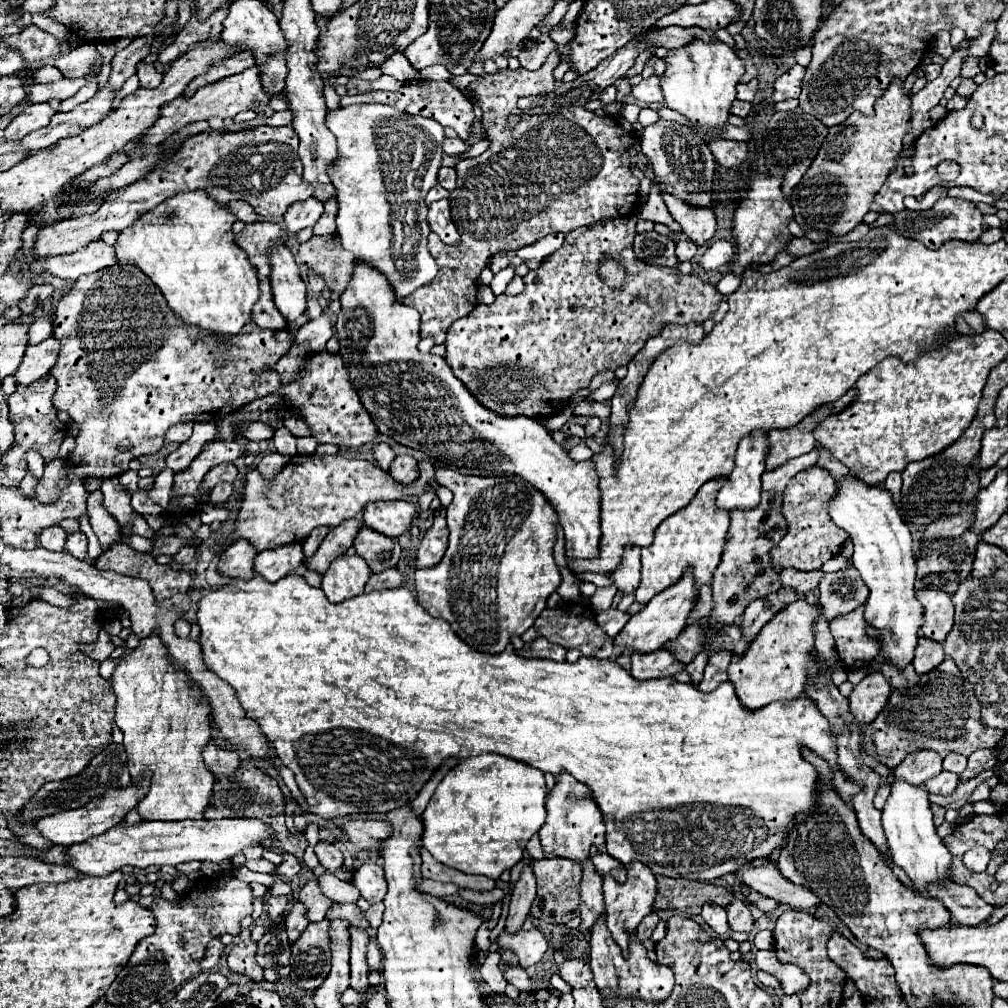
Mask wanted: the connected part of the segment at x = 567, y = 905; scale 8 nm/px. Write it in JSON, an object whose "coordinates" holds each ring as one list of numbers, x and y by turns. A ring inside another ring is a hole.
{"coordinates":[[539,859,531,863,535,879,537,879,537,897,531,905,529,915,547,923,567,923,579,915,579,883,583,877,583,869,579,863,571,863,567,859]]}

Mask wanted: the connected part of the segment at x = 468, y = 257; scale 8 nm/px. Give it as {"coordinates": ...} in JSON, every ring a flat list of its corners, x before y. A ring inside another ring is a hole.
{"coordinates":[[553,51,551,59,547,59,547,63,539,71,527,71,523,67,515,71,499,69,491,75,481,75,469,85,473,93,473,97,469,99,483,109,481,123,485,137,491,141,491,145,483,155,463,159,455,165,457,189,451,191,449,199,453,223,461,233,461,245,447,247,439,241,435,233,429,233,427,249,437,261,439,271,433,277,433,281,429,281,427,285,423,285,421,289,413,291,409,297,403,299,405,305,415,307,421,315,419,335,431,337,437,345,445,341,445,335,455,319,467,317,475,309,477,279,481,271,487,267,489,257,493,257,499,251,517,251,525,245,539,241,549,233,567,233,579,225,587,225,597,219,615,219,631,215,637,207,639,179,633,175,629,165,621,163,623,153,639,143,639,137,633,131,625,133,617,119,609,115,597,117,595,113,589,113,579,107,559,107,553,113,533,117,521,115,521,111,517,109,519,97,547,95,553,91,553,69,557,67,559,59,561,59,559,51],[509,115,519,115,523,121,519,121,519,125,515,127,507,127]]}

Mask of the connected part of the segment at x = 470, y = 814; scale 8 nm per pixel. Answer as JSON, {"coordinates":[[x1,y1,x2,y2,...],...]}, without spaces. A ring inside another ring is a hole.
{"coordinates":[[483,753,477,757,463,759,437,785,429,805,421,815,423,821,421,845,447,867,471,875,485,875,497,881,503,871,511,869,523,859,527,841,543,825,545,797,547,797,547,787,543,773,527,763,497,753]]}

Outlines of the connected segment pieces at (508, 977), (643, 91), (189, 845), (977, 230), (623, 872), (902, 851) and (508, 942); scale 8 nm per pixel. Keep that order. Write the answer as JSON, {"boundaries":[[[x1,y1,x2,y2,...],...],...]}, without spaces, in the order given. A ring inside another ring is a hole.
{"boundaries":[[[511,967,511,969,507,969,507,971,503,973,503,977,505,977,505,981,507,981,509,985,513,985,513,987,517,987,517,989,521,989,521,991,531,991,533,985,535,985,535,981,529,979,529,975,527,975,521,967]],[[653,75,649,79,643,79,639,85,633,85,633,95,635,95,635,99,645,101,645,103,661,101,663,95,661,95,661,87,659,87,659,77]],[[219,819,219,821,143,821,133,827,117,825,103,835,77,843,69,849,69,865,89,877,105,877,125,865,149,869,163,865,179,865,187,861,213,861,221,863,233,859,245,847,259,845,271,837,271,829,261,819]],[[943,197,939,199,929,211,909,211,903,209,893,215,895,223,893,227,909,239,923,241,925,247,929,249,939,249,943,243,951,239,961,239,961,241,977,241,979,235,983,233,983,215,975,207,975,203,965,201,965,199,953,199,953,197]],[[607,853,591,855,591,861,595,865,595,871,601,877,609,873,617,883,625,883,627,881,627,867,623,867,623,863,619,863,617,859,611,859,611,855,607,855]],[[893,779,889,799,881,809,883,813,881,821,893,855,893,863,899,865,911,877,915,889,921,893,927,893,927,887,931,883,949,879,949,865,951,865,951,853,937,835,929,805,931,805,929,791,925,785,911,785,903,779]],[[531,929,531,931,519,931,519,935,507,935,501,933,497,939,499,947,511,947,515,951,515,955,519,955,521,967,527,969,535,963,539,963,547,951,547,937,543,931,539,929]]]}

